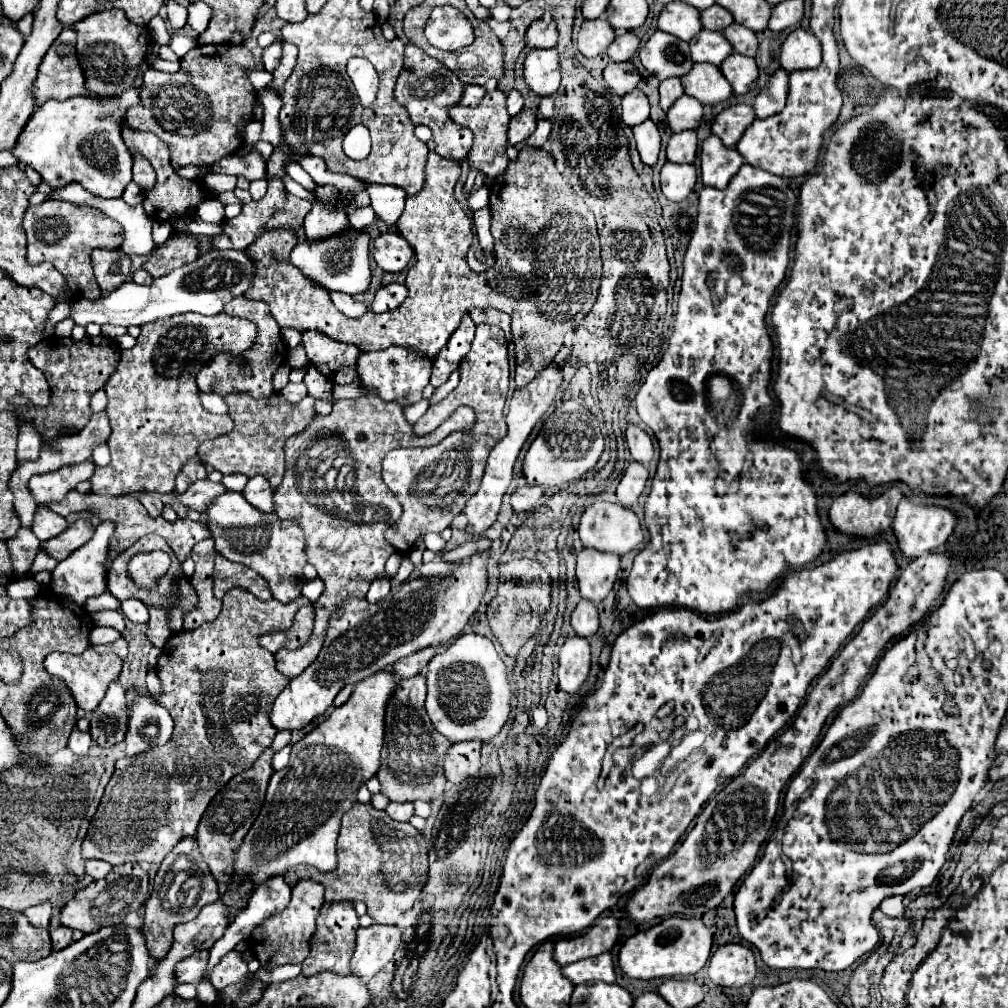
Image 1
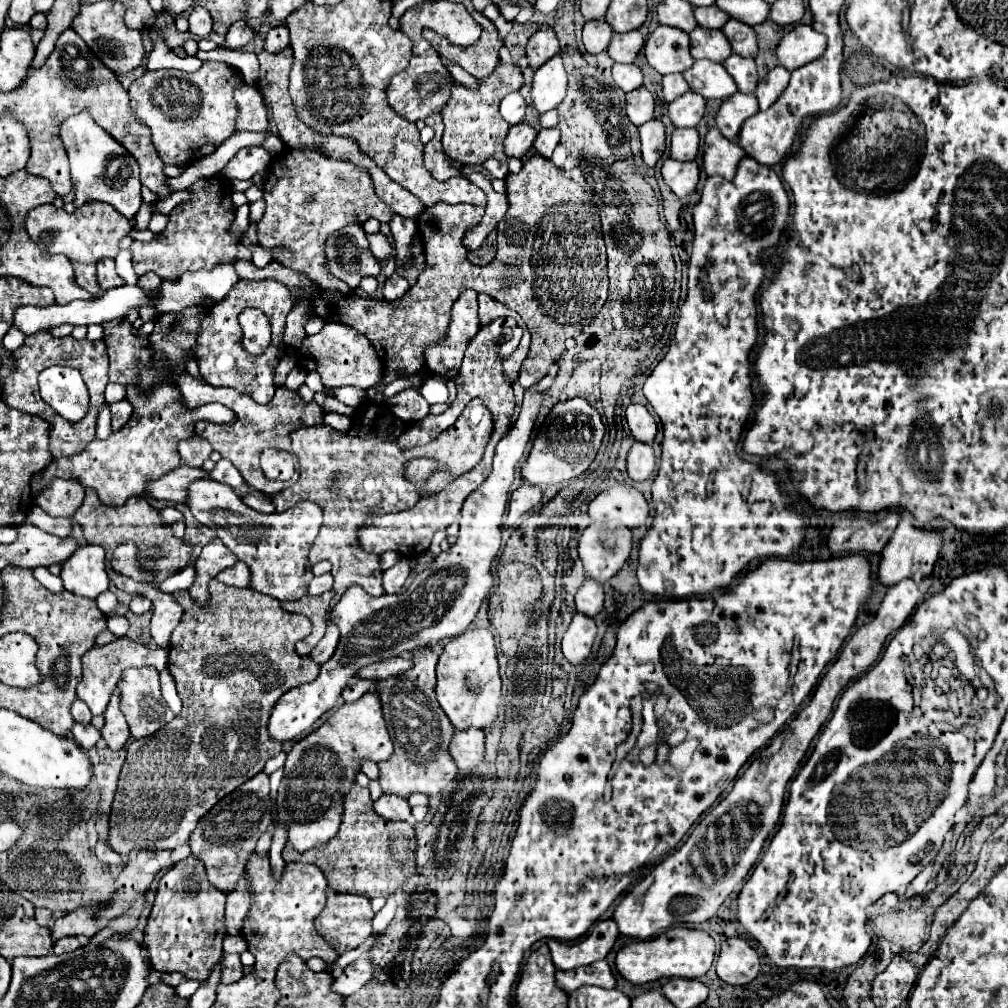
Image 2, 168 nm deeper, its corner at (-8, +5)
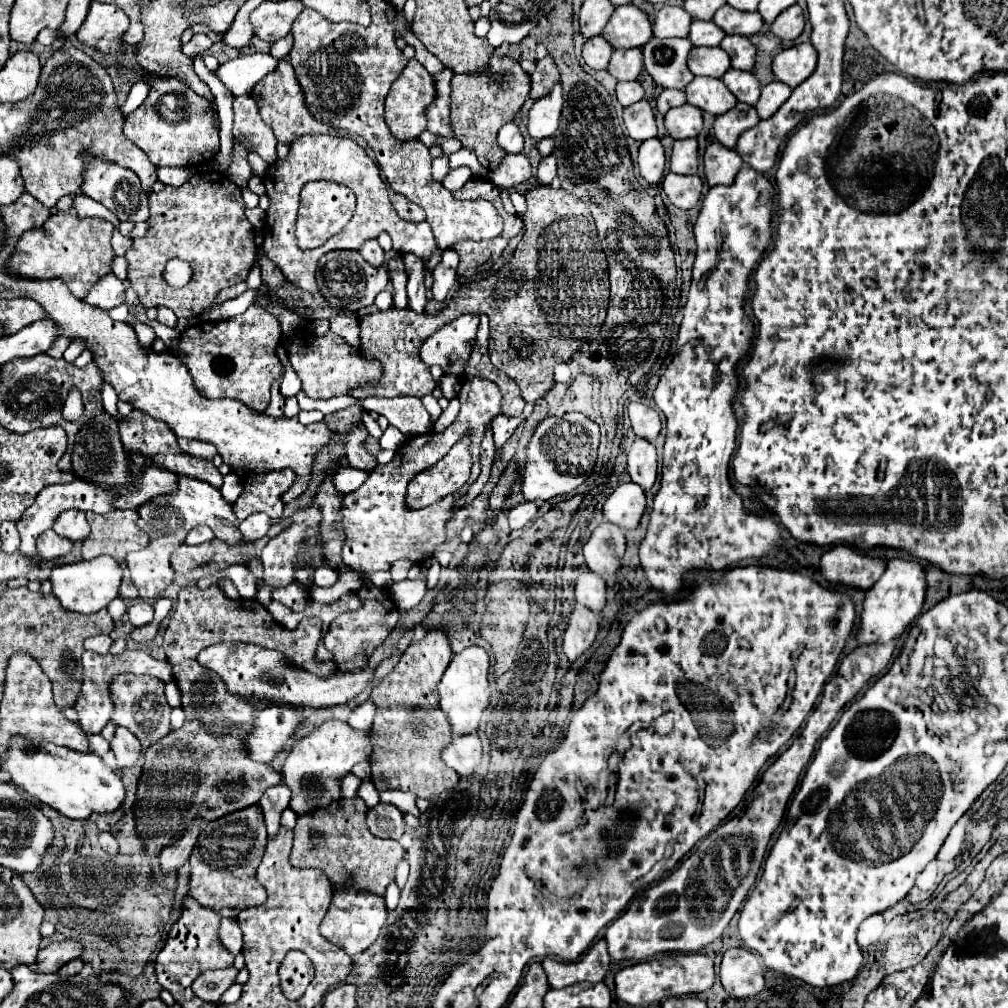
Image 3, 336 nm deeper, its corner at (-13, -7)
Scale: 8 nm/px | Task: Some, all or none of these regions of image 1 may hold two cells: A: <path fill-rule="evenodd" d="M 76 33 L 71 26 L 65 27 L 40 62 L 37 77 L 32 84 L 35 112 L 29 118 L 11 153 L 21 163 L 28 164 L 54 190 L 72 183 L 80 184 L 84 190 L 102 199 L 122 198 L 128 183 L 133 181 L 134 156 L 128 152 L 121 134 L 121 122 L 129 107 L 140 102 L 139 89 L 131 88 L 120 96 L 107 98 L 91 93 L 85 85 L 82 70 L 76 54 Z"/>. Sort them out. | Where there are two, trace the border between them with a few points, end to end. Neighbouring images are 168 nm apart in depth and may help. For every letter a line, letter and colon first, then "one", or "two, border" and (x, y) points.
A: two, border (107, 99), (81, 95), (72, 96), (65, 100), (50, 99), (46, 100), (35, 110)

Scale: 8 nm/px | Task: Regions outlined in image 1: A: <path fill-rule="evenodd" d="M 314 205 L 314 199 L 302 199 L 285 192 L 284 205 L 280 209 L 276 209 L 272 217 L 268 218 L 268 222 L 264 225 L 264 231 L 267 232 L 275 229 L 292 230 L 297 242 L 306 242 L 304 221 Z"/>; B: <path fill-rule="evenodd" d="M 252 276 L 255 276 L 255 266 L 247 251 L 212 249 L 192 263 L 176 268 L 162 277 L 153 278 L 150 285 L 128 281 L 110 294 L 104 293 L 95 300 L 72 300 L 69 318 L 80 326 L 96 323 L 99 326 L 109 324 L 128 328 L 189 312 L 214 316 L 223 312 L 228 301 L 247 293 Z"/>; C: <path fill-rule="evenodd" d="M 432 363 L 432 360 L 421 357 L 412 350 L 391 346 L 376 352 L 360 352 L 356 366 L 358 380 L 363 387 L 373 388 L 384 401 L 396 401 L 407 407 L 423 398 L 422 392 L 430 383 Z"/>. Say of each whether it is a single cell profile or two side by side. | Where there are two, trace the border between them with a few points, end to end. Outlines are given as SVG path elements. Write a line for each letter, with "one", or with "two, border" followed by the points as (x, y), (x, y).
A: one
B: one
C: one

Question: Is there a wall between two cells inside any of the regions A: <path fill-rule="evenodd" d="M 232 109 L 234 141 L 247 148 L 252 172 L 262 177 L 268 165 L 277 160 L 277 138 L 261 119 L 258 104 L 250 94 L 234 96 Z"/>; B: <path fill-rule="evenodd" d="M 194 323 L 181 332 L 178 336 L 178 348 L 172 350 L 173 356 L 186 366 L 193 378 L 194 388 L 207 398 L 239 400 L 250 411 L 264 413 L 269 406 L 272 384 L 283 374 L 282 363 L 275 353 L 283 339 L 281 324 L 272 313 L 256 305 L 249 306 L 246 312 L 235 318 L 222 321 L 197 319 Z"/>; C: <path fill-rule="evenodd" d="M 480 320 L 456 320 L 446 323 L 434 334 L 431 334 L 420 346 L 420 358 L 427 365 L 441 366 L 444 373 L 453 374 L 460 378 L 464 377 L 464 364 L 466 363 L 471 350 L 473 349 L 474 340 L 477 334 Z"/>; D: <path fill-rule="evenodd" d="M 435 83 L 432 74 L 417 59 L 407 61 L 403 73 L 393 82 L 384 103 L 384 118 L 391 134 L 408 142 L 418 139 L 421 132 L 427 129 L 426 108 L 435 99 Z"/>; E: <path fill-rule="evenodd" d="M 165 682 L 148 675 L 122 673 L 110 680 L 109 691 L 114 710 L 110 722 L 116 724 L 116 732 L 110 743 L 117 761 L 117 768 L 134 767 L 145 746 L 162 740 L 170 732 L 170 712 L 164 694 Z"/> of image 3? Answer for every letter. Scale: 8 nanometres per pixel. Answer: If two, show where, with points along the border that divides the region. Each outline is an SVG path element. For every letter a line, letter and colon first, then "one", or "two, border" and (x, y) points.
A: two, border (248, 151), (255, 151), (268, 164)
B: one
C: one
D: one
E: two, border (116, 727), (122, 726), (128, 729), (144, 746)

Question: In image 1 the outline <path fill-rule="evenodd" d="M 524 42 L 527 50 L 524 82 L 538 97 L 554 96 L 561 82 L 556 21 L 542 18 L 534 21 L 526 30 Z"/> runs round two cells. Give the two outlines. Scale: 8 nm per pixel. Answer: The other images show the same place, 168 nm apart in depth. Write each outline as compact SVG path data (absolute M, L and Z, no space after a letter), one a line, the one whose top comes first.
M542 19L534 21L524 36L526 49L551 49L558 43L556 21Z
M556 48L526 50L523 65L524 82L538 97L554 96L561 82L559 55Z

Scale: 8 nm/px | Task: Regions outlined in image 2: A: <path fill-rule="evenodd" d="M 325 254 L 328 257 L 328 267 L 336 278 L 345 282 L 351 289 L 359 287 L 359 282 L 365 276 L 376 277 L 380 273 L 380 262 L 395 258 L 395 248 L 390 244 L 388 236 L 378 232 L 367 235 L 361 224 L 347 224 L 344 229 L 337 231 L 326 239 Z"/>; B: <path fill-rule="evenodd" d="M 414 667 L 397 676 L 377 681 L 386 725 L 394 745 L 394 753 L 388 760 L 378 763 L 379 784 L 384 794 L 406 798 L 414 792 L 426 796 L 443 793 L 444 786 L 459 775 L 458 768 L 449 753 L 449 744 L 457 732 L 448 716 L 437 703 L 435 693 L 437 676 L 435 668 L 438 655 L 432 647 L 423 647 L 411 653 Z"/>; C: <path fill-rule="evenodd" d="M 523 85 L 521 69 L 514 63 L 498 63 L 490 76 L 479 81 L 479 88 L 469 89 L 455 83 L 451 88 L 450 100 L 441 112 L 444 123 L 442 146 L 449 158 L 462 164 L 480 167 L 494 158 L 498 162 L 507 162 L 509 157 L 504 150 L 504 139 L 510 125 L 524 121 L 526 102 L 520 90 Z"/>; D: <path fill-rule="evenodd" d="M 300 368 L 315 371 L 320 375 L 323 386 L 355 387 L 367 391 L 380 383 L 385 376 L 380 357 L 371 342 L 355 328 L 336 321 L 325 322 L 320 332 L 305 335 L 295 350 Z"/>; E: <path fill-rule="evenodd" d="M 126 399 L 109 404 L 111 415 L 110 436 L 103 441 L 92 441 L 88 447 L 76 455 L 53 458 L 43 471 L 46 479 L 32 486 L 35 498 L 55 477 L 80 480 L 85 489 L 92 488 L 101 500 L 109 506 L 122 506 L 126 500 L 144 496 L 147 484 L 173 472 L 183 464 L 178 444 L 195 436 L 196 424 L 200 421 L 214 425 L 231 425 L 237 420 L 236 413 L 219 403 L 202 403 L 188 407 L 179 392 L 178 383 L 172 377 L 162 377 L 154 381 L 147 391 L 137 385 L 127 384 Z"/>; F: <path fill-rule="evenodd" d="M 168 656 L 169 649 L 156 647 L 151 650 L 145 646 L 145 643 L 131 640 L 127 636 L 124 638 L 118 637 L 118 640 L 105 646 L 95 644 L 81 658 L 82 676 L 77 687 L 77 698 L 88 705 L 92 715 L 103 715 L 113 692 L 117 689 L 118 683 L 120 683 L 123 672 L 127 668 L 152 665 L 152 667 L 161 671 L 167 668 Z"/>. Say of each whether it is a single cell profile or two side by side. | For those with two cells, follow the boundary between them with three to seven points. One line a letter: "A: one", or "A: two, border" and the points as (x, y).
A: two, border (367, 235), (369, 249), (379, 262)
B: one
C: two, border (517, 91), (508, 93), (498, 105), (501, 117), (510, 124)
D: one
E: two, border (127, 399), (132, 407), (131, 415), (118, 431), (113, 432)
F: one

